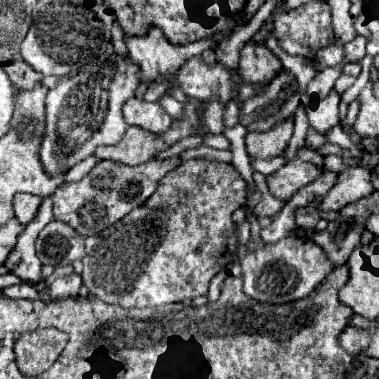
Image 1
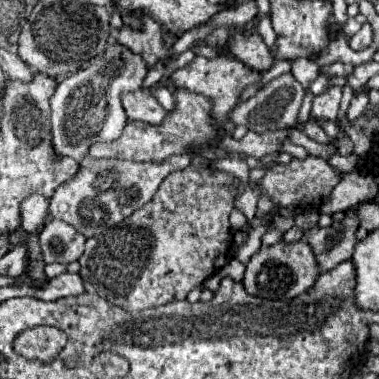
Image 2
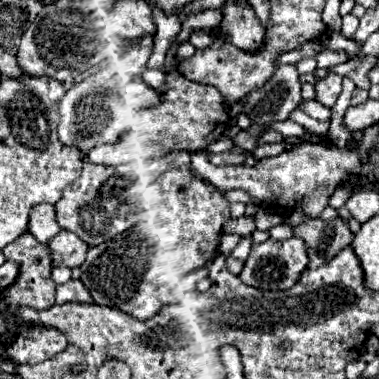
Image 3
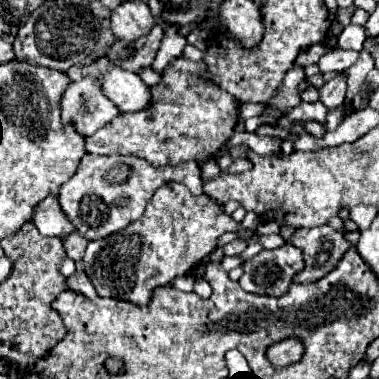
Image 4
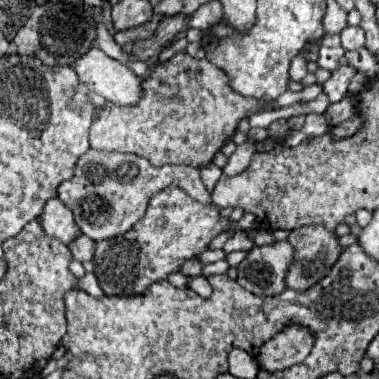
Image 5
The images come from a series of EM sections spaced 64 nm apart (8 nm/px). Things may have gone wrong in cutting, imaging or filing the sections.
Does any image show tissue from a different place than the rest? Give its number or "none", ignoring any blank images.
none

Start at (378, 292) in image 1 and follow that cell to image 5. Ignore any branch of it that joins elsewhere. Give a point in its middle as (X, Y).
(378, 240)

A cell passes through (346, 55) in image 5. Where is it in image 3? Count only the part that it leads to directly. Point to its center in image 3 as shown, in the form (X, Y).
(327, 59)

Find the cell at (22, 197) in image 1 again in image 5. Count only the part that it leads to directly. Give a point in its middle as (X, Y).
(58, 221)

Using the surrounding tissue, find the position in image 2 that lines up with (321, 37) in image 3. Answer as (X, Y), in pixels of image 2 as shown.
(323, 44)

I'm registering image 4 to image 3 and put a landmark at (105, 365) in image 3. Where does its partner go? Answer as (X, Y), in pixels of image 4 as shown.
(103, 358)

